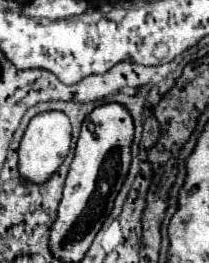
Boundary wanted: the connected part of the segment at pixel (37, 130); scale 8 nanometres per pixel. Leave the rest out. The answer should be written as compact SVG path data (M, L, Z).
M44 111L44 113L34 115L22 135L20 149L18 149L20 175L28 177L28 181L44 183L62 165L68 149L70 149L70 119L66 117L66 113Z

